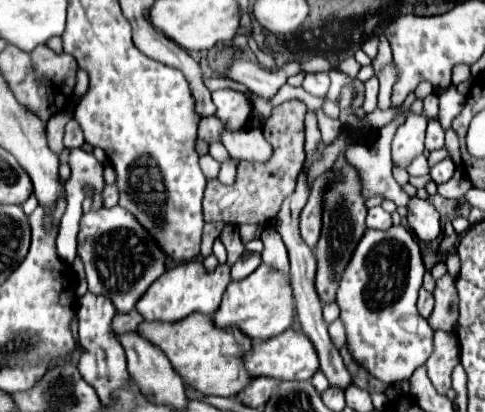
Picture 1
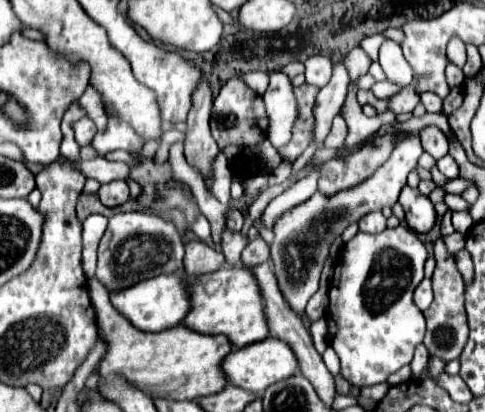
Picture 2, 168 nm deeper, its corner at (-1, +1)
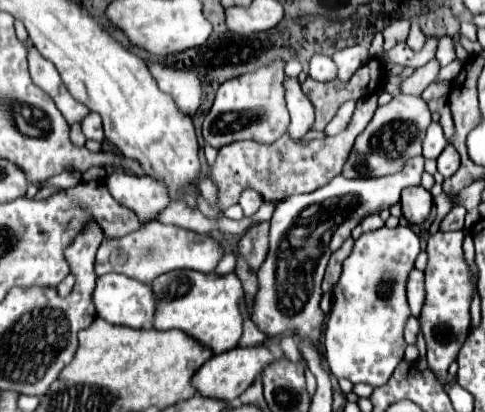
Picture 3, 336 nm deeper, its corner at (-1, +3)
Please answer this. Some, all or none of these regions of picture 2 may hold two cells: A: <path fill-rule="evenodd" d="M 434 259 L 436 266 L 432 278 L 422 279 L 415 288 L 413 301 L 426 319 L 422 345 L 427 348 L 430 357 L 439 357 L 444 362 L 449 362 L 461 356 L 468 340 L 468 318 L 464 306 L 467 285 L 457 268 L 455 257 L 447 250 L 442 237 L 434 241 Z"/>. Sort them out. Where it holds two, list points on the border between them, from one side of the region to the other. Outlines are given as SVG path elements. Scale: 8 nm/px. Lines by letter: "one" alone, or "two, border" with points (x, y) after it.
A: two, border (432, 278), (431, 289), (433, 298), (430, 305), (423, 312)

